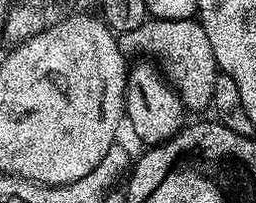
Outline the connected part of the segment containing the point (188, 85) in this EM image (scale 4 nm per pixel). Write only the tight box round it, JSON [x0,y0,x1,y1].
[118,18,219,110]

